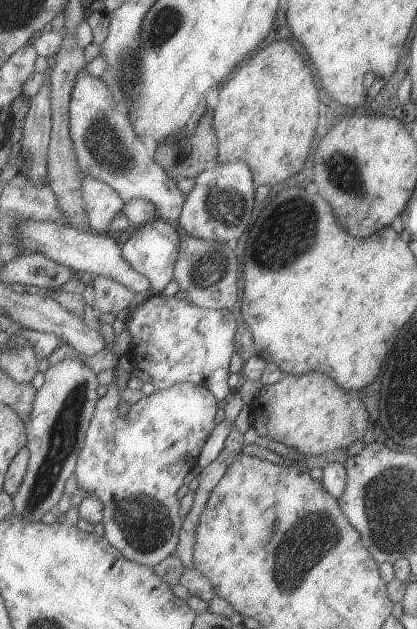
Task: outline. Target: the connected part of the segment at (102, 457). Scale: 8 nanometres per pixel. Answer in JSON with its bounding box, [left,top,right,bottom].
[74,363,220,566]

